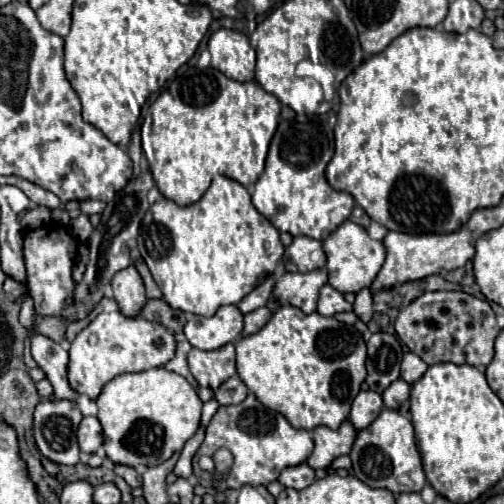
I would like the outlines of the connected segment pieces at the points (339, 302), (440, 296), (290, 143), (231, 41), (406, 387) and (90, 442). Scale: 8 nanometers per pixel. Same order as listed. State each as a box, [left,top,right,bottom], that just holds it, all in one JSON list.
[[317,285,353,315],[395,291,499,369],[253,115,355,241],[209,29,255,81],[383,379,411,409],[77,417,103,453]]

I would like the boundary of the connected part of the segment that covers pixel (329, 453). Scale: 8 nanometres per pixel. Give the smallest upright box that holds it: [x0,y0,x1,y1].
[307,419,357,469]

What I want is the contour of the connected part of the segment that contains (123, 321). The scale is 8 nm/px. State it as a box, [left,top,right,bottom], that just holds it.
[69,311,175,399]

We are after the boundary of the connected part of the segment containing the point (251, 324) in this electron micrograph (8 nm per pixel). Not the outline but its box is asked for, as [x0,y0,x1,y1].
[243,307,271,335]

